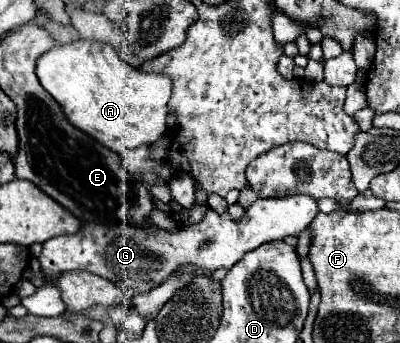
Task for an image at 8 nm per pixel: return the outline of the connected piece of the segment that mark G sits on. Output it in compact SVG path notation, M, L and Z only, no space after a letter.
M298 195L286 199L256 199L238 221L230 219L228 211L216 213L214 209L208 209L200 223L184 227L178 225L176 231L166 231L152 223L82 223L78 233L58 235L44 243L44 249L38 257L44 285L38 289L38 293L24 297L22 305L28 309L28 313L34 315L62 315L66 307L60 299L60 289L52 281L54 277L60 277L70 271L88 271L112 281L122 291L132 289L134 295L142 295L164 283L174 271L184 269L186 265L204 273L216 269L230 269L248 251L254 251L266 241L278 241L288 235L300 235L300 231L306 229L316 215L316 199Z

